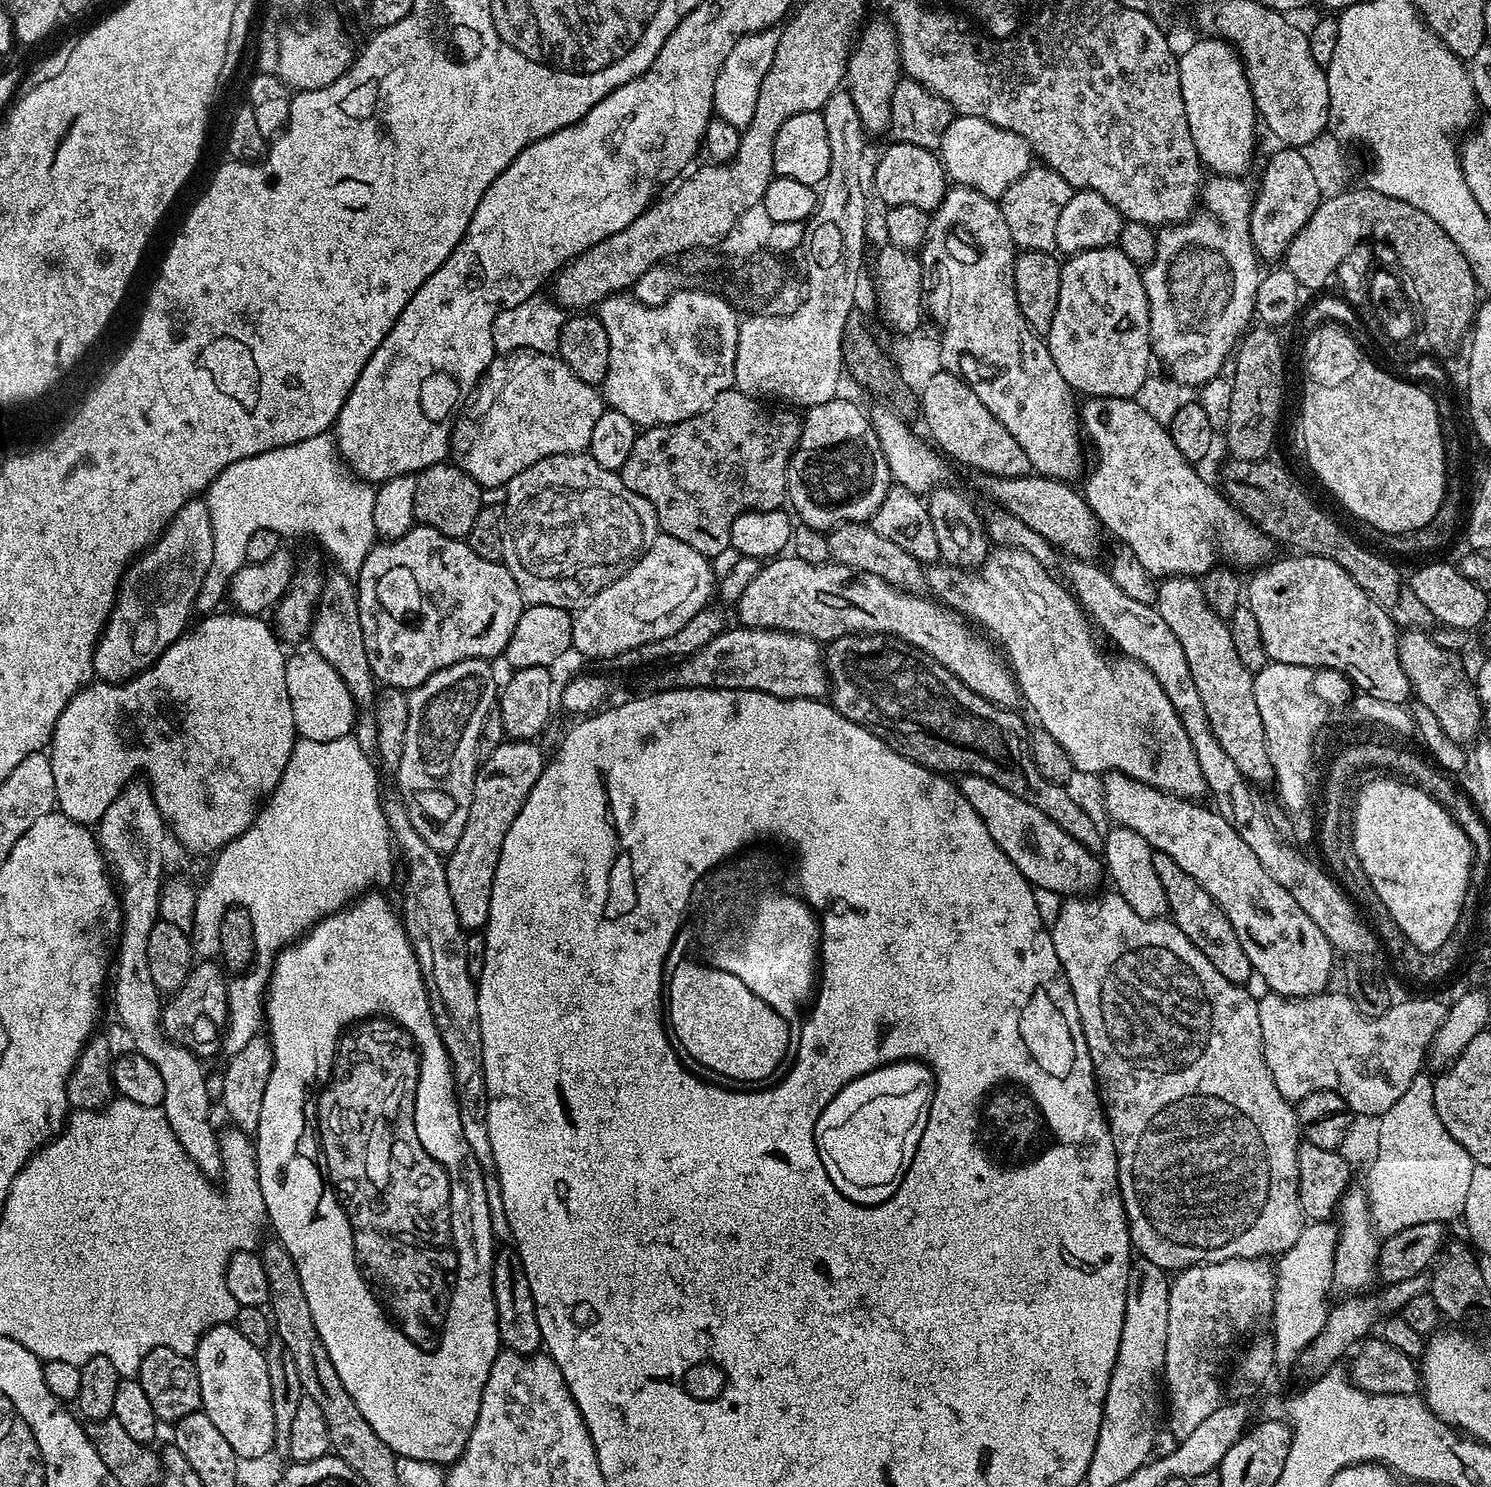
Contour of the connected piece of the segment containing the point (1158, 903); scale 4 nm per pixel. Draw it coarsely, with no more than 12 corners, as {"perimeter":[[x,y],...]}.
{"perimeter":[[1112,826],[1102,864],[1111,887],[1147,920],[1168,916],[1153,848]]}

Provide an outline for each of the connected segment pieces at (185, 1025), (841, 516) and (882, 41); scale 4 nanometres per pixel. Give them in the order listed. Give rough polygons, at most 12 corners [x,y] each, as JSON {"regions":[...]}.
{"regions":[[[193,963],[162,1008],[164,1033],[194,1055],[221,1051],[228,984]],[[803,413],[787,503],[825,534],[894,483],[869,413]],[[887,19],[861,27],[846,89],[868,134],[888,132],[902,78]]]}

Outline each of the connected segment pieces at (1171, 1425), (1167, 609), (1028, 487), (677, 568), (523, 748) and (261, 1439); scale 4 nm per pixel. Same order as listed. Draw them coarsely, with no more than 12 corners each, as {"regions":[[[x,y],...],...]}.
{"regions":[[[1261,1258],[1193,1264],[1169,1286],[1166,1428],[1220,1408],[1220,1359],[1263,1316]],[[1199,579],[1159,581],[1210,730],[1253,785],[1274,777],[1254,673]],[[975,477],[1053,549],[1097,559],[1102,529],[1071,483]],[[658,535],[575,613],[611,661],[682,630],[714,596],[709,557]],[[508,740],[479,765],[447,853],[460,925],[483,929],[506,830],[546,763]],[[214,1324],[194,1363],[202,1411],[241,1461],[273,1451],[268,1357]]]}

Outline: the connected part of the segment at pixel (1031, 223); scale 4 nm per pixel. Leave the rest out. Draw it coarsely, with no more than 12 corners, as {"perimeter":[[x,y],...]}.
{"perimeter":[[1033,166],[998,201],[1013,245],[1055,253],[1073,191]]}

